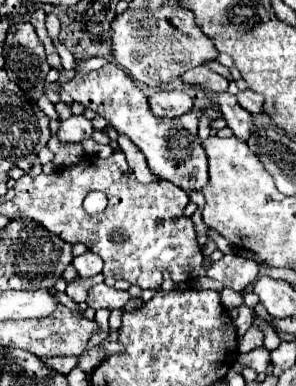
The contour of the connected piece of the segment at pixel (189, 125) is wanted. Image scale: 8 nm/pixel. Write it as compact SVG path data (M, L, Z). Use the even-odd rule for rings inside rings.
M106 64L94 72L76 72L76 76L68 82L62 84L62 90L68 92L72 96L74 102L84 104L86 108L94 110L98 116L106 118L120 134L128 136L138 150L146 156L148 160L148 168L152 170L152 174L156 174L162 180L168 180L176 186L180 186L182 190L202 190L208 184L208 162L206 162L206 154L202 148L202 142L198 138L198 110L192 108L190 112L182 114L180 118L158 118L148 110L148 100L146 96L138 90L138 86L134 84L134 80L116 64Z

